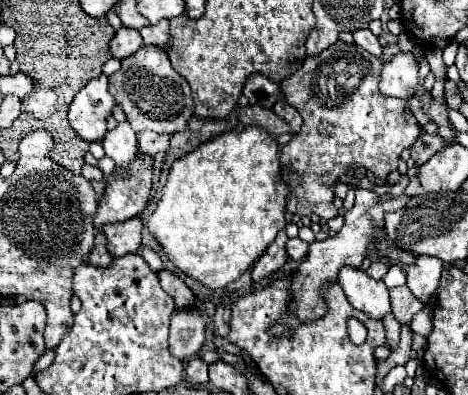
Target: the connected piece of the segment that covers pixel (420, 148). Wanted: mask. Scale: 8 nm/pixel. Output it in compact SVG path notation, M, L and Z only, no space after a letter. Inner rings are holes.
M423 134L411 148L411 158L417 164L425 164L435 152L447 148L447 142L437 134Z

